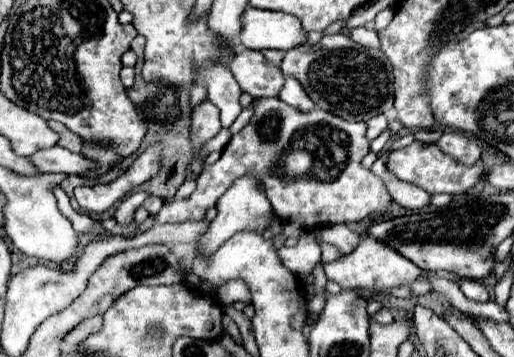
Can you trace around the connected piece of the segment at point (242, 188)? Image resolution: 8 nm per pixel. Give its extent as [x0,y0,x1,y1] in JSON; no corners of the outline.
[196,177,270,255]

